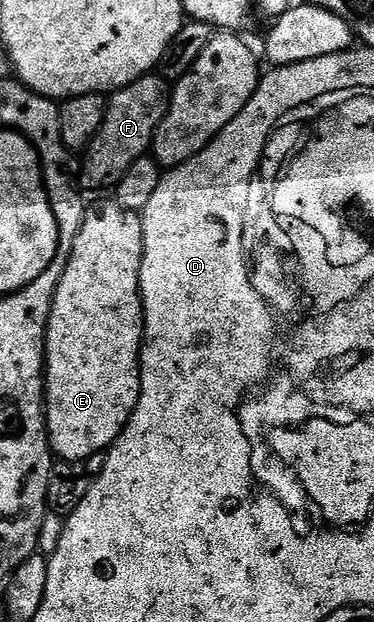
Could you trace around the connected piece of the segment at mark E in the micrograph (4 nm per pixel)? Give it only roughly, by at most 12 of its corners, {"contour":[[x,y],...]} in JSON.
{"contour":[[91,204],[46,328],[61,460],[109,450],[142,390],[142,218]]}

